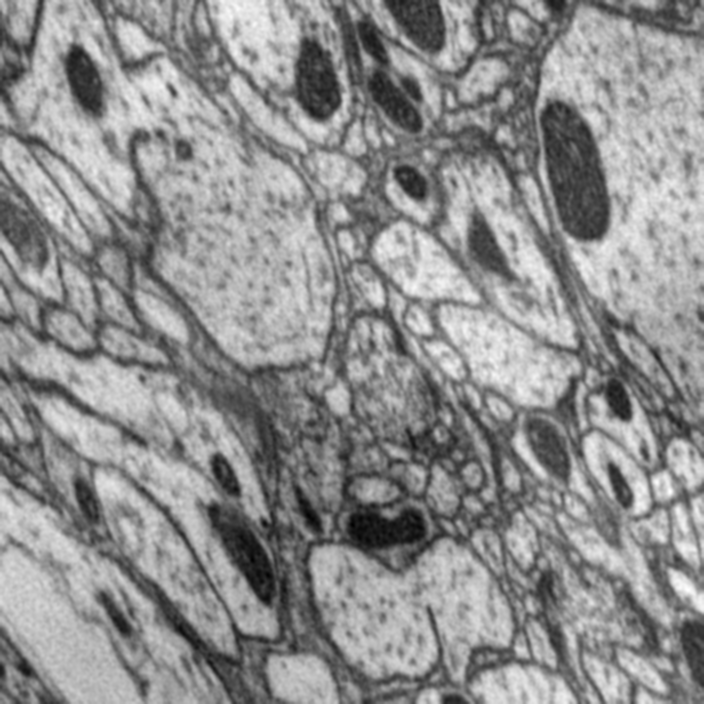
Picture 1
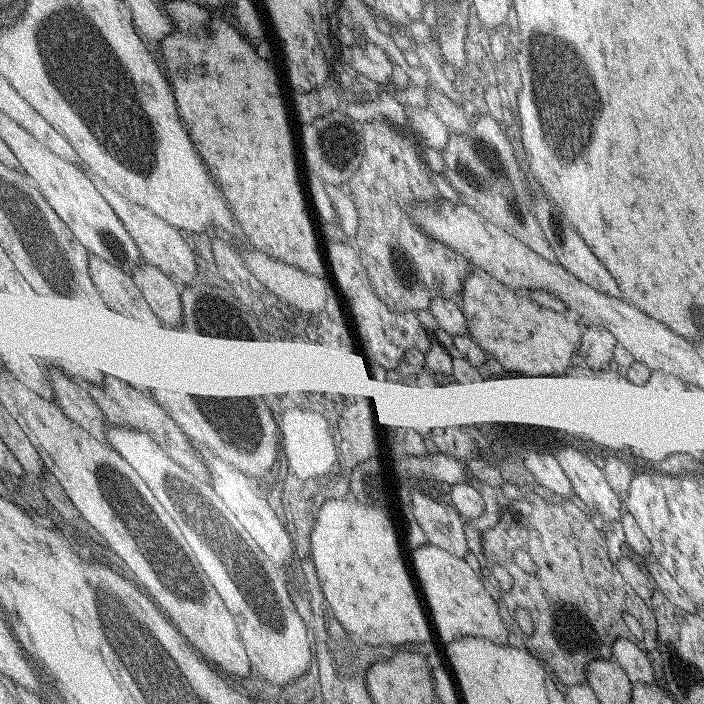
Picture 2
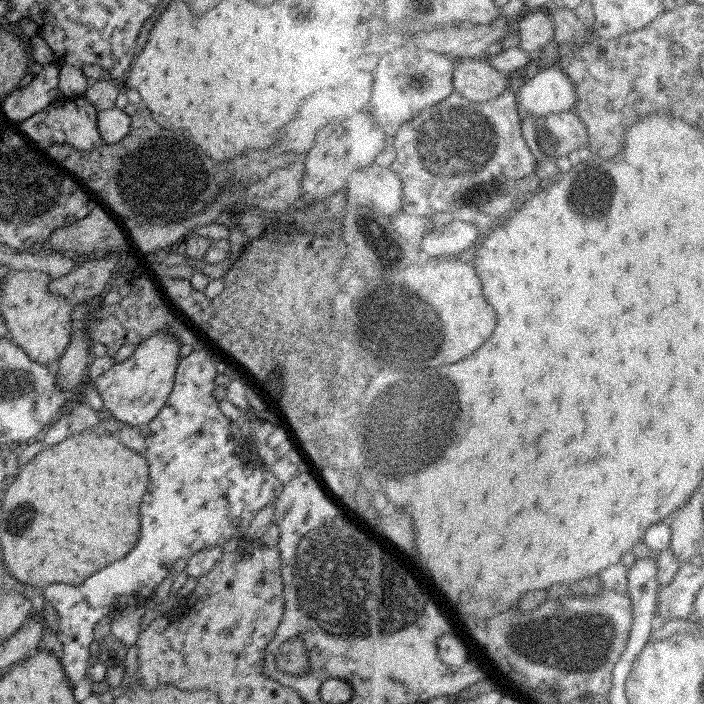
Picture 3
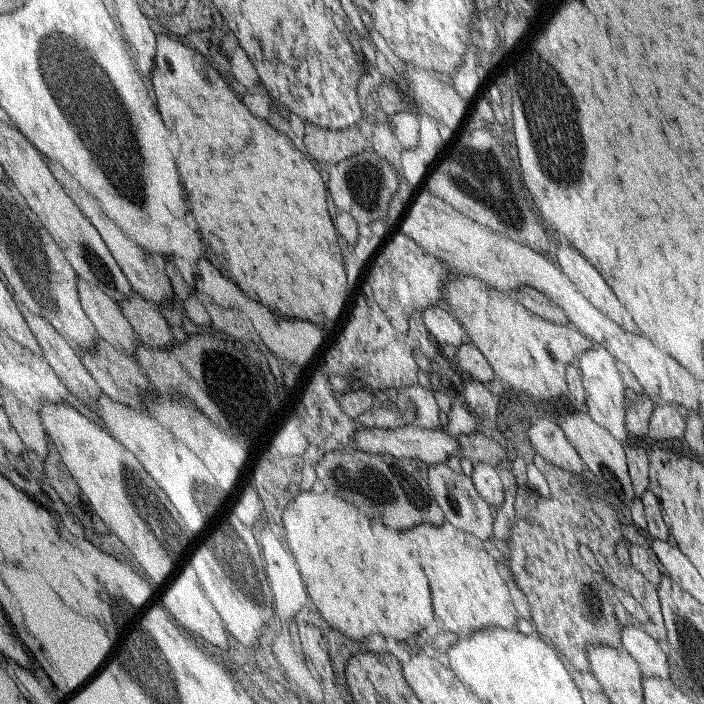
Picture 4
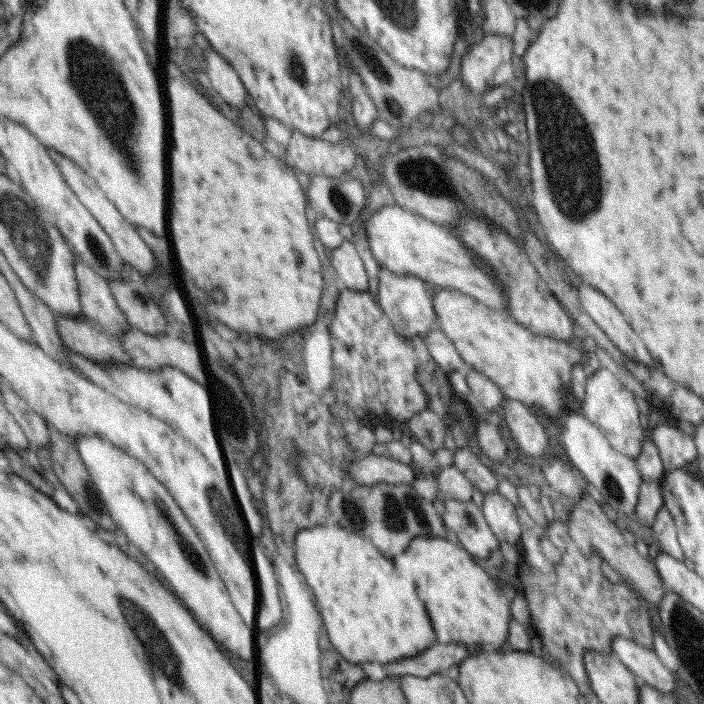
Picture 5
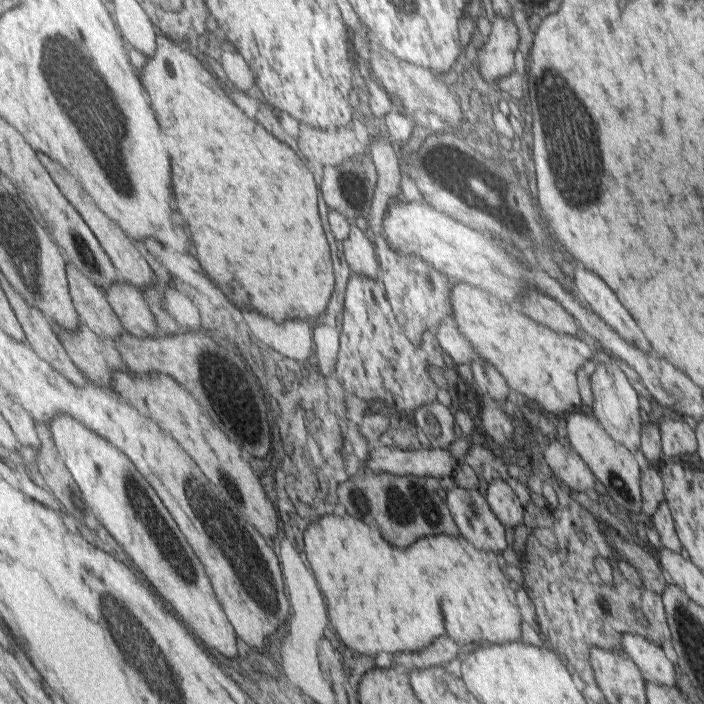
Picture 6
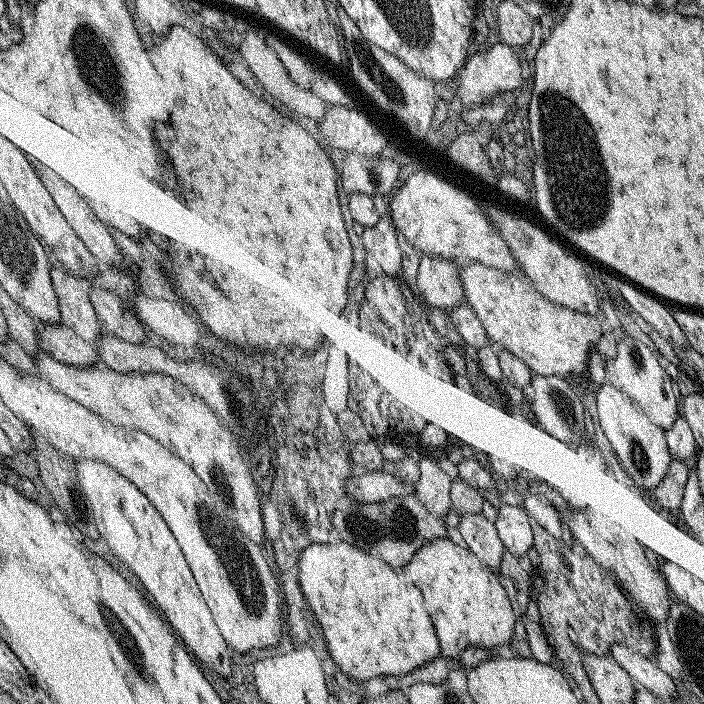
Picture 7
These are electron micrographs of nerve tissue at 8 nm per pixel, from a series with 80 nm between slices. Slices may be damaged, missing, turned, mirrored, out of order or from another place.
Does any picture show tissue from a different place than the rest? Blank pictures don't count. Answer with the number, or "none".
3

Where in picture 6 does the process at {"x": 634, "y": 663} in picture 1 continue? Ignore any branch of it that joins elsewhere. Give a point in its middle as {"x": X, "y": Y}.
{"x": 648, "y": 657}

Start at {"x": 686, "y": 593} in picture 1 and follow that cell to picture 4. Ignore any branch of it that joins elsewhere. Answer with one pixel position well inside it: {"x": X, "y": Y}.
{"x": 675, "y": 566}

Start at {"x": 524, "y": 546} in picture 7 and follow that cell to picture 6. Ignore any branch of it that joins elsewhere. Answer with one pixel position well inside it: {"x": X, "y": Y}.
{"x": 505, "y": 507}

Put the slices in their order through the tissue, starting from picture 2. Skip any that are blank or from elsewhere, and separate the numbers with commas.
2, 4, 6, 5, 7, 1

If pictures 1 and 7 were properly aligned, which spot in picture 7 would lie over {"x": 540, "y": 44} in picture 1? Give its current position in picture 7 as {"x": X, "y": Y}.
{"x": 541, "y": 43}

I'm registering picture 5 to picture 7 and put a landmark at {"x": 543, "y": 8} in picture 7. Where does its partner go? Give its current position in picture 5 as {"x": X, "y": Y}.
{"x": 536, "y": 11}

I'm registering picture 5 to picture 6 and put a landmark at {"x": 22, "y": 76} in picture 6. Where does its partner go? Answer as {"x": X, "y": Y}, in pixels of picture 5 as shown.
{"x": 37, "y": 74}

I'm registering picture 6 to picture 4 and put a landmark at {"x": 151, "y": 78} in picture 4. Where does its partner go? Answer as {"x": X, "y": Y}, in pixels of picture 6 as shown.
{"x": 146, "y": 74}

